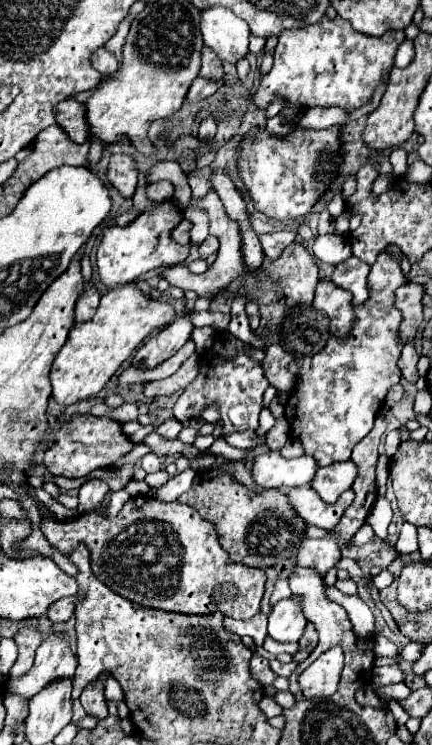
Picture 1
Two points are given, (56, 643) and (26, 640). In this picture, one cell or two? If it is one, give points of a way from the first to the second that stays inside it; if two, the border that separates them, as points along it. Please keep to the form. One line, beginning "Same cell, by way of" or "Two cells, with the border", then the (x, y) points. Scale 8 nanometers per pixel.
Two cells, with the border (6, 682), (10, 682), (14, 679), (19, 679), (20, 677), (23, 677), (28, 671), (30, 671), (35, 661), (36, 651), (43, 642)

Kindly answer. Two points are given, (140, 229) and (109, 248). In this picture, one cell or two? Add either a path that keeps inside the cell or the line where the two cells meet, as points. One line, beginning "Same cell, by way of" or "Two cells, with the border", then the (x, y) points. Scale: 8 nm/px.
Same cell, by way of (126, 246)

